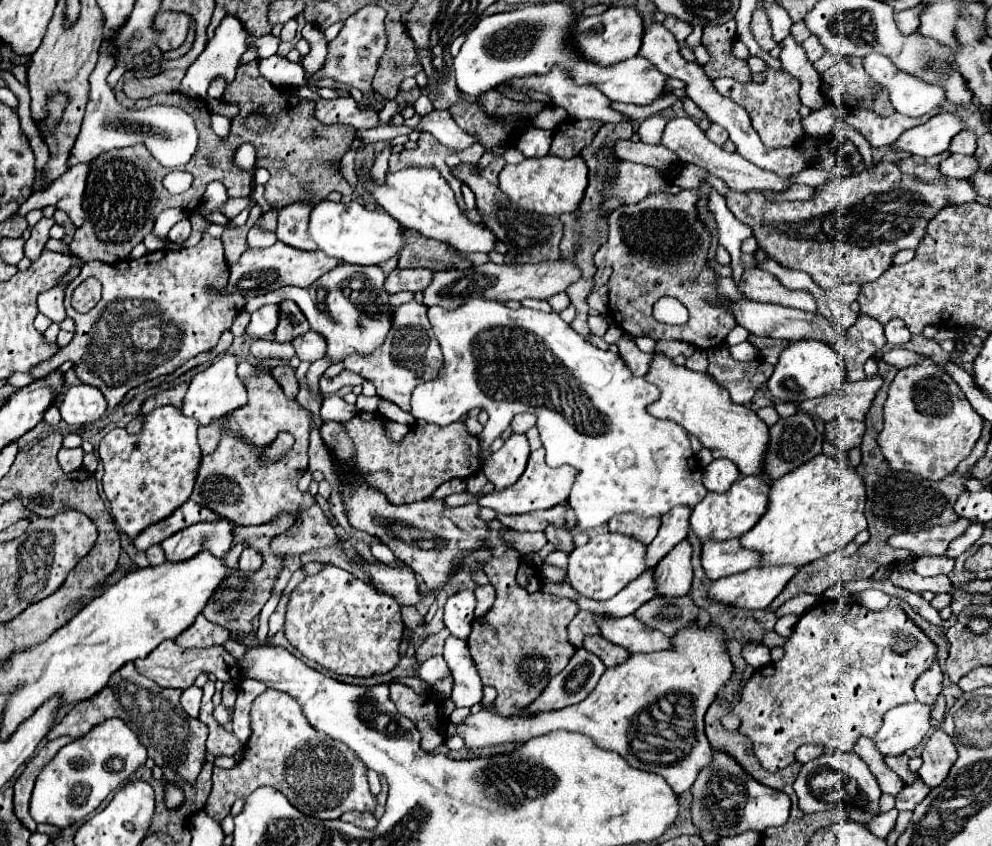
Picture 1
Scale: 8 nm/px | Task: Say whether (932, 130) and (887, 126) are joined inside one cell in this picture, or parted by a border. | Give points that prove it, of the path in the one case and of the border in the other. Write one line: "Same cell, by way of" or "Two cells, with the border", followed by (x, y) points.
Two cells, with the border (891, 146), (892, 142), (895, 142), (896, 138), (900, 137), (900, 134), (927, 122), (933, 116), (933, 113)

